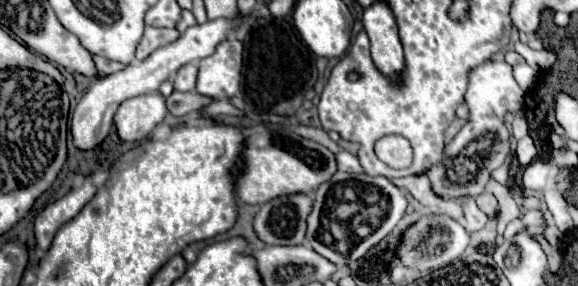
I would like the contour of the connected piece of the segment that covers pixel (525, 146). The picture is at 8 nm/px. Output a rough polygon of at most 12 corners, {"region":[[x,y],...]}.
{"region":[[530,136],[516,144],[516,156],[522,166],[528,166],[536,156],[536,146]]}

